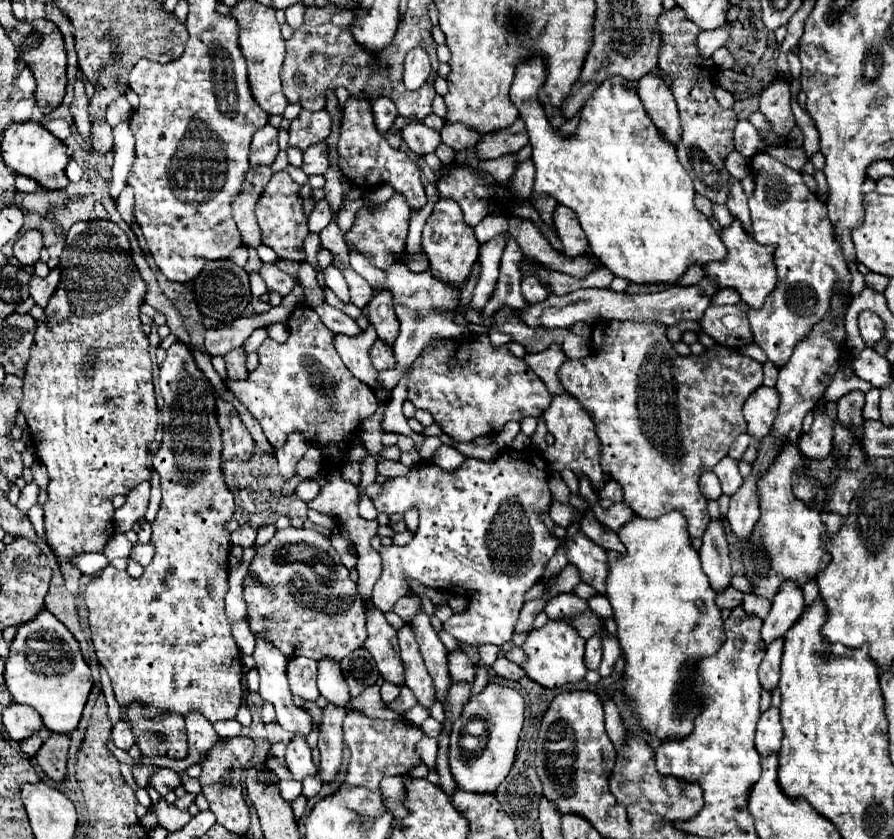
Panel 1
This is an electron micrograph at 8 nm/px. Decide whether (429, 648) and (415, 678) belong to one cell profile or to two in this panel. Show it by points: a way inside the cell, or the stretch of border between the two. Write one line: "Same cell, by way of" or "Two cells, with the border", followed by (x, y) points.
Two cells, with the border (409, 623), (414, 631), (424, 664), (428, 669), (429, 675), (432, 677), (437, 701)

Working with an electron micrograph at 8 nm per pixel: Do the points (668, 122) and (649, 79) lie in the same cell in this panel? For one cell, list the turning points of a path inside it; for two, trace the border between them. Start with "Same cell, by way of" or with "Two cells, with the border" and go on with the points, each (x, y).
Same cell, by way of (664, 112)

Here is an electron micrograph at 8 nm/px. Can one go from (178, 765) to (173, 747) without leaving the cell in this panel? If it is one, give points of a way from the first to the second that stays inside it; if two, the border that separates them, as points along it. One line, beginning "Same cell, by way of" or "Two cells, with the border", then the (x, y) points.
Two cells, with the border (141, 755), (145, 757), (165, 759), (184, 759), (188, 753), (185, 717)

